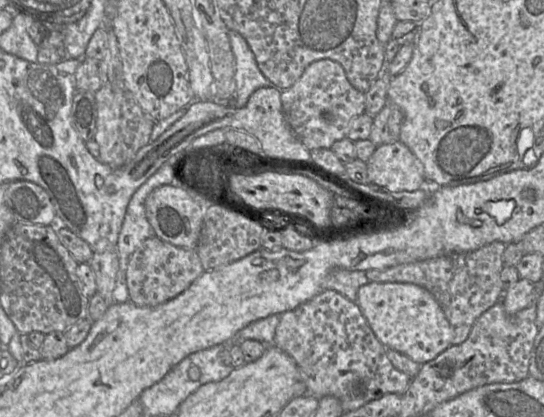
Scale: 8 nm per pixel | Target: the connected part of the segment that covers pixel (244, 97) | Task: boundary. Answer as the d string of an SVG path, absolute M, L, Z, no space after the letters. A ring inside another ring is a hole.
M233 30L228 31L228 37L235 58L235 107L242 108L257 89L276 86L260 71L245 38Z

